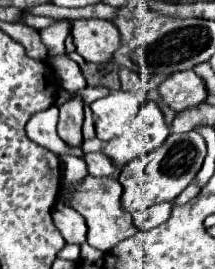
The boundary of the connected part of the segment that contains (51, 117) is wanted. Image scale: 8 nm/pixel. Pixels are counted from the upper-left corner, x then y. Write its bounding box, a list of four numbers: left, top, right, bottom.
[26,106,84,158]

